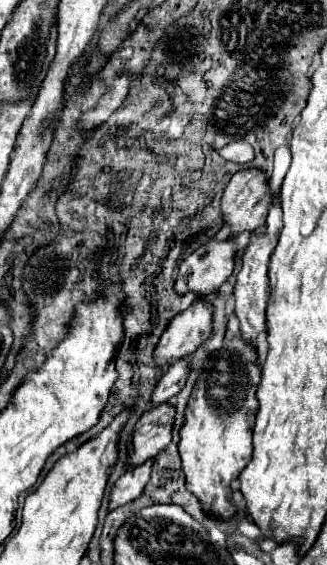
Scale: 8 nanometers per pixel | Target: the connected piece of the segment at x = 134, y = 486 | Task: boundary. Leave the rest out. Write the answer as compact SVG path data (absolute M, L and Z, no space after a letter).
M146 461L140 469L128 469L112 487L110 491L110 503L108 503L108 509L116 509L120 505L126 505L134 499L138 499L150 479L150 463L152 461Z

